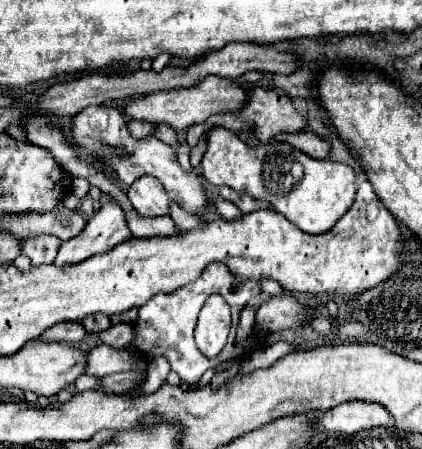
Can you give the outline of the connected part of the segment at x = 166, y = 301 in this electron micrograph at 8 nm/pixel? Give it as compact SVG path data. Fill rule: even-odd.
M210 263L202 275L192 281L190 285L178 289L176 293L170 293L170 295L164 295L164 293L158 293L154 299L150 299L144 307L140 307L140 315L138 315L138 321L136 321L136 337L134 341L130 343L132 349L150 349L150 353L156 357L156 355L162 355L170 361L170 367L172 371L176 371L180 375L182 381L186 383L196 383L200 381L200 377L212 369L214 365L218 365L223 361L240 359L244 357L246 353L250 353L254 341L256 341L256 335L252 333L252 339L244 339L240 345L236 345L235 338L236 329L238 329L240 320L240 311L242 307L254 297L258 295L262 289L260 289L260 283L258 281L244 281L240 285L236 285L234 281L234 275L230 273L230 269L224 265L224 263ZM212 293L218 293L224 297L224 301L230 305L232 314L232 324L227 343L223 351L216 357L216 359L208 359L200 353L200 349L196 347L194 343L194 327L196 327L196 319L198 319L198 313L204 305L204 301L212 295Z

